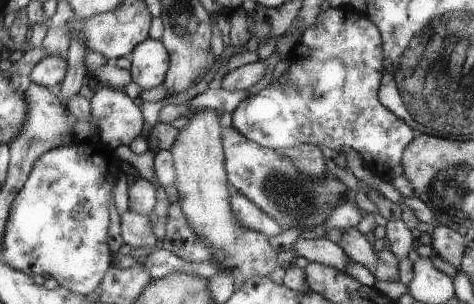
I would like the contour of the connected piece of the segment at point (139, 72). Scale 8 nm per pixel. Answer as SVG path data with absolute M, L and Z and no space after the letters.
M147 39L132 49L131 76L143 90L156 88L166 80L170 52L161 40Z

